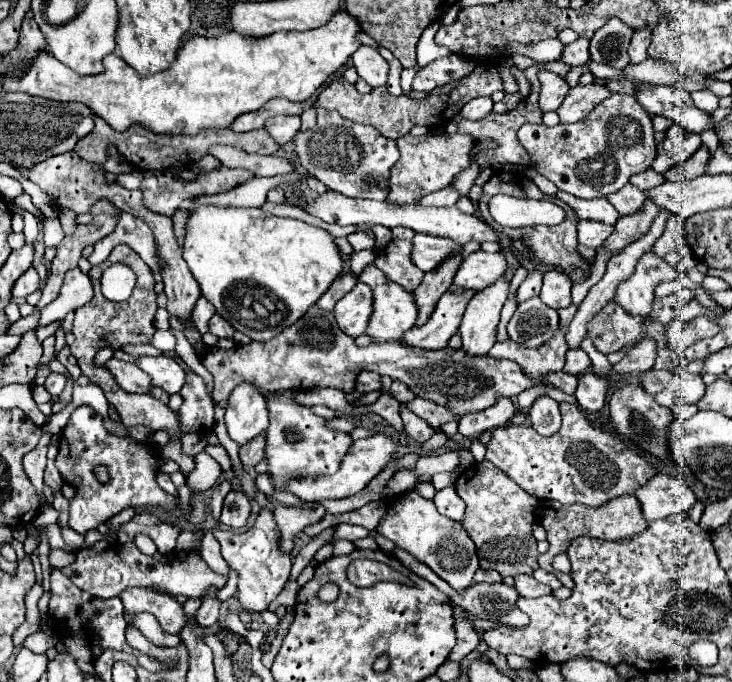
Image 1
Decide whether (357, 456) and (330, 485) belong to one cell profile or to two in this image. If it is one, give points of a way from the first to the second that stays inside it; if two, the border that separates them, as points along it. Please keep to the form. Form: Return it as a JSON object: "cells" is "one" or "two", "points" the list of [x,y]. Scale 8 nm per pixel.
{"cells":"one","points":[[345,472]]}

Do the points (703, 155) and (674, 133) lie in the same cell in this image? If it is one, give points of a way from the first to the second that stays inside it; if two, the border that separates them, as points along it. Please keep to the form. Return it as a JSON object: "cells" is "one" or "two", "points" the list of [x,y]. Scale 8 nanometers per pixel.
{"cells":"two","points":[[663,175],[665,174],[665,172],[667,172],[667,170],[673,168],[673,166],[686,162],[701,147]]}

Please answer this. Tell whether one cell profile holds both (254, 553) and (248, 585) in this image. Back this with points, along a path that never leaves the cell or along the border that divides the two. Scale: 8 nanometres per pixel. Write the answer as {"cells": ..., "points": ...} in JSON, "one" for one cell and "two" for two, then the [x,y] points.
{"cells":"one","points":[[250,569]]}

